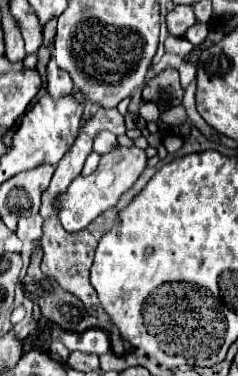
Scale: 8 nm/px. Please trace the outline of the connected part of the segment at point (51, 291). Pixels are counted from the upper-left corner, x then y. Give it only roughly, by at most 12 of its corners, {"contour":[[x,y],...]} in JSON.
{"contour":[[36,247],[24,295],[64,331],[100,327],[82,301],[40,271]]}

